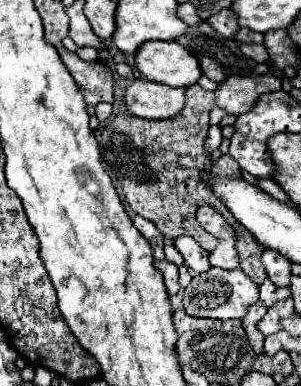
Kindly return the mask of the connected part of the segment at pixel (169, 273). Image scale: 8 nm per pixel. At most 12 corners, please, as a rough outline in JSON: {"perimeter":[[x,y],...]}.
{"perimeter":[[156,261],[154,265],[164,275],[168,295],[176,295],[178,267],[174,263]]}

